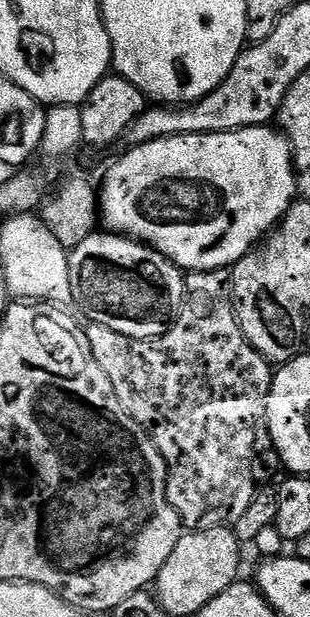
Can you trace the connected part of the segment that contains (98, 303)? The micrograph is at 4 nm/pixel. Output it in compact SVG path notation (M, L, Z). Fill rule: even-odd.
M109 231L90 233L88 239L69 250L69 254L68 279L72 283L74 305L87 317L87 322L112 327L112 331L120 331L120 335L128 335L136 341L162 337L174 324L174 318L182 307L182 297L186 294L186 278L183 270L173 261L169 261L149 245L143 245L141 241Z

